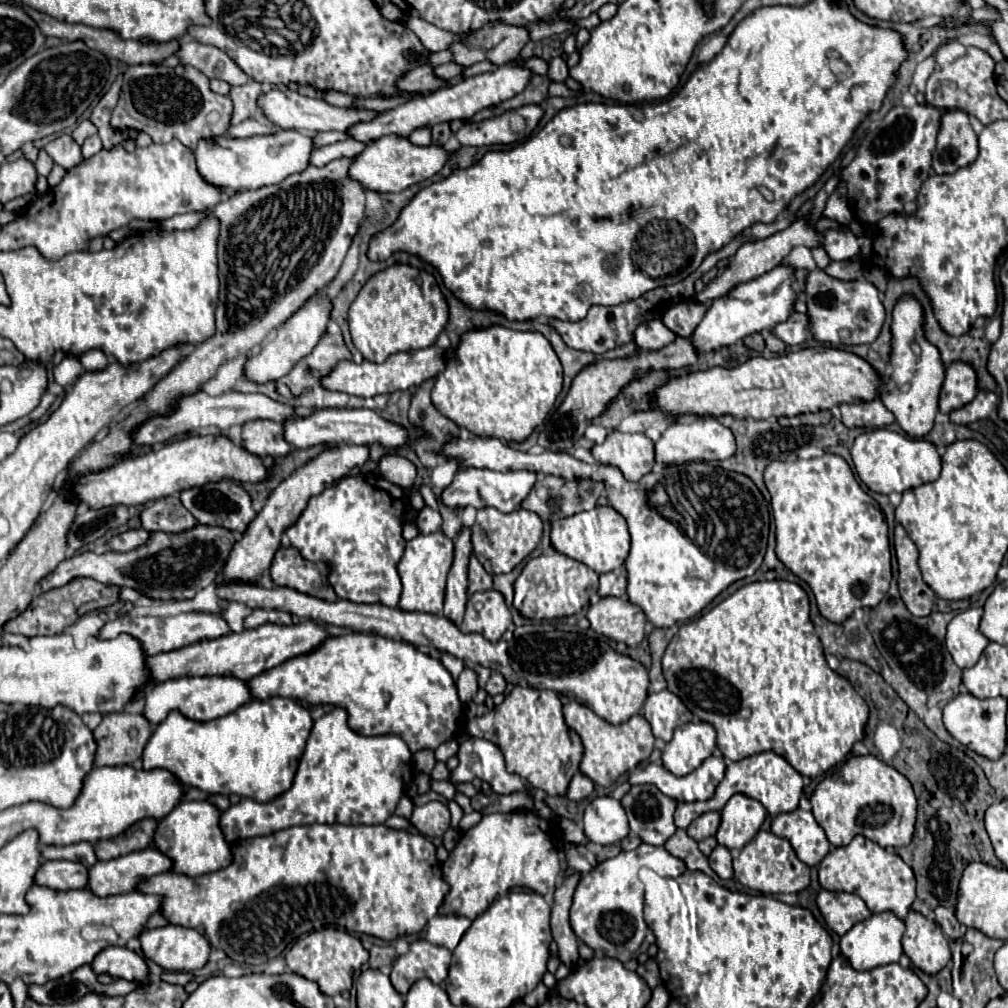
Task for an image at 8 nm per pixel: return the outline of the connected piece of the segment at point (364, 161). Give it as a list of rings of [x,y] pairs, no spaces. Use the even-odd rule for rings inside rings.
[[[382,136],[382,140],[376,140],[368,144],[368,148],[356,156],[354,164],[350,166],[350,176],[358,180],[366,190],[376,192],[402,192],[412,184],[418,184],[436,172],[442,170],[446,160],[450,158],[450,150],[444,146],[416,146],[408,138],[402,136]]]

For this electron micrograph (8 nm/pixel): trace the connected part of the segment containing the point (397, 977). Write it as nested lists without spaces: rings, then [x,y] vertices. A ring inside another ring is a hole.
[[[416,940],[410,944],[408,954],[400,956],[392,968],[392,986],[404,996],[410,986],[420,978],[430,978],[434,984],[444,982],[448,976],[452,952],[442,946],[434,946],[426,940]]]

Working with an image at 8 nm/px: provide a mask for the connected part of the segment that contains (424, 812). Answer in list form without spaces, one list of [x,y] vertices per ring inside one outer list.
[[[428,802],[424,806],[414,806],[410,822],[420,834],[428,838],[444,836],[444,832],[450,828],[450,810],[448,806],[440,802]]]

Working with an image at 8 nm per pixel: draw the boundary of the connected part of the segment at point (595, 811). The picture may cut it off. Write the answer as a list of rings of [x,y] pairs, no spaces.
[[[610,796],[592,800],[584,810],[584,832],[594,844],[614,844],[624,840],[630,826],[622,804]]]

